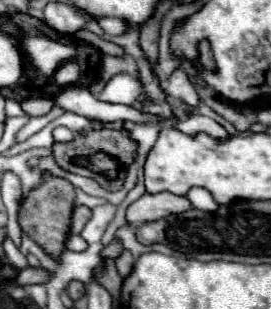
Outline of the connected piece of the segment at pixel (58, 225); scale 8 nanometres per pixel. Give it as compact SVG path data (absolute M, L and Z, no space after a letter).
M45 176L43 184L31 190L21 208L19 208L19 224L21 228L39 244L47 254L59 256L65 240L69 236L69 226L71 226L71 214L73 214L73 200L75 200L75 188L63 180L63 178L53 178Z

